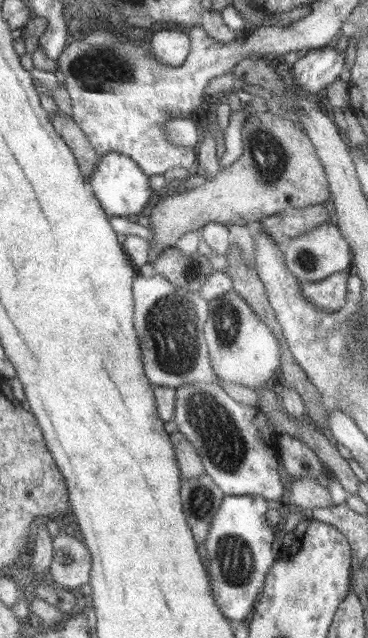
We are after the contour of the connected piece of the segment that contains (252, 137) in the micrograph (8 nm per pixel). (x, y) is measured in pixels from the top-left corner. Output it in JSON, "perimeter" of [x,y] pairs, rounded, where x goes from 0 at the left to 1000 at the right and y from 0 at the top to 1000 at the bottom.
{"perimeter":[[[698,176],[666,185],[658,199],[660,243],[584,277],[530,296],[486,306],[435,306],[402,334],[418,378],[408,381],[408,406],[470,387],[508,364],[541,362],[565,350],[685,353],[712,340],[813,329],[902,312],[897,293],[853,223],[802,193],[750,179]]]}

